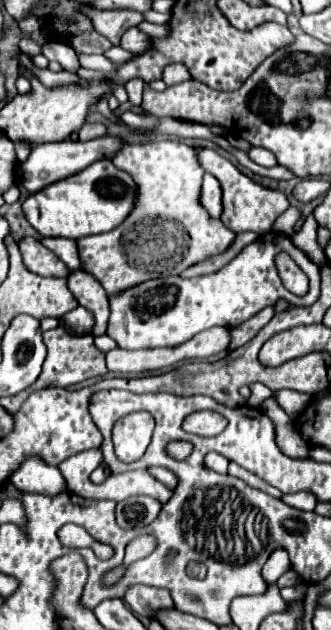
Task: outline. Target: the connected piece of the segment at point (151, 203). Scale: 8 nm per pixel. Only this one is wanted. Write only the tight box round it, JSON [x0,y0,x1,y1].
[78,140,236,294]

